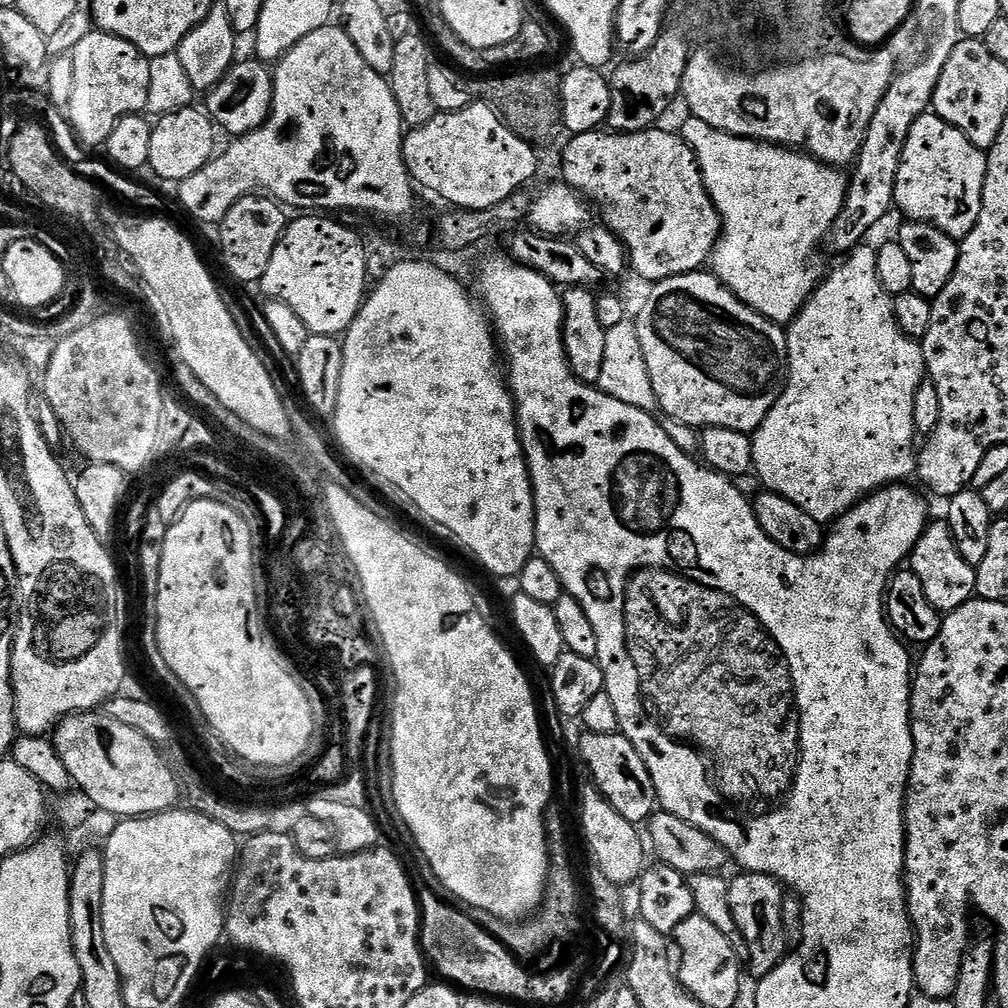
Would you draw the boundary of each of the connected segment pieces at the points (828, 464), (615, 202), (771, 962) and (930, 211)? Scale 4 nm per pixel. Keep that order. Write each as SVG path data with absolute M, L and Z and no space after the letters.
M861 246L852 249L843 257L844 260L832 273L825 275L812 291L812 297L802 306L802 310L792 320L791 324L787 325L786 331L788 334L788 380L784 383L784 391L780 393L780 397L774 402L774 406L770 410L770 414L766 414L766 418L762 422L762 426L756 429L754 435L751 437L753 448L753 462L752 467L755 475L760 475L760 480L764 483L763 487L769 492L777 492L782 498L786 498L790 502L794 502L794 506L799 506L800 509L806 510L806 514L810 514L810 518L814 518L821 526L831 525L833 522L845 516L855 504L865 500L867 496L877 492L879 488L887 488L889 484L898 484L901 482L908 482L916 475L916 461L918 459L918 448L916 440L918 441L918 433L914 426L914 394L918 394L918 386L925 383L926 369L924 367L924 349L921 341L911 340L900 327L896 325L896 315L894 314L894 306L892 305L893 297L889 296L888 291L882 286L882 282L878 282L878 262L876 261L876 248L870 246Z
M662 129L575 133L560 164L563 183L600 207L603 227L623 242L631 271L647 282L701 271L711 261L722 231L694 150L683 135Z
M741 871L740 876L731 877L728 880L728 889L730 890L730 910L734 910L734 922L738 922L738 930L742 934L742 938L746 938L746 972L755 978L763 978L766 974L780 965L780 961L784 959L789 951L788 936L784 933L784 895L785 889L779 880L775 880L772 876L766 874L758 874L757 872Z
M929 110L910 126L910 134L904 143L902 158L898 166L898 174L894 182L894 204L905 212L908 220L917 220L933 224L938 230L950 234L957 242L964 240L970 230L978 222L978 214L982 210L982 190L986 182L986 166L988 158L985 149L974 146L962 130L947 124L942 117Z

